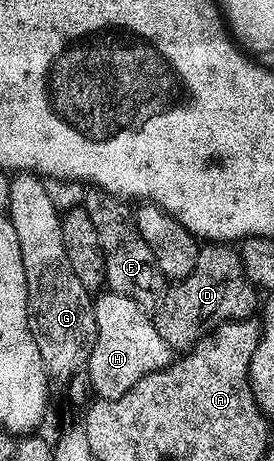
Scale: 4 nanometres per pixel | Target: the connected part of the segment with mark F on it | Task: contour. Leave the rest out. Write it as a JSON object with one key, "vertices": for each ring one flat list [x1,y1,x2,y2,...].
{"vertices":[[96,187,87,191,84,206,88,210,88,218,92,218,92,226,96,226,96,238,100,238,109,291,124,294,147,310,153,309,165,294,168,281,160,266,156,266,156,257,152,250,148,250,148,242,140,238,135,209,123,197,113,196,111,192,103,192]]}

